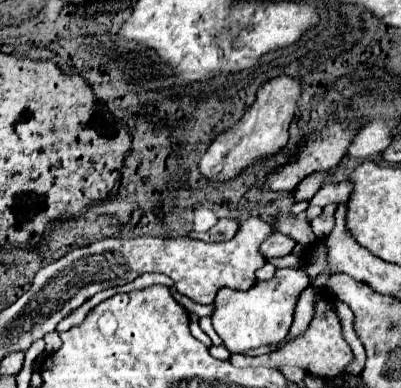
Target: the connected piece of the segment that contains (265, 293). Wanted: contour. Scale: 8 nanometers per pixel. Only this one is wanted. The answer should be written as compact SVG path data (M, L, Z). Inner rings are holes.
M282 268L276 270L276 276L268 282L256 282L250 290L240 292L232 288L218 290L212 306L212 324L216 334L222 338L222 344L228 352L232 354L244 354L250 348L262 348L262 346L272 346L282 342L292 324L292 314L294 314L294 302L296 296L310 284L308 274L298 268Z

